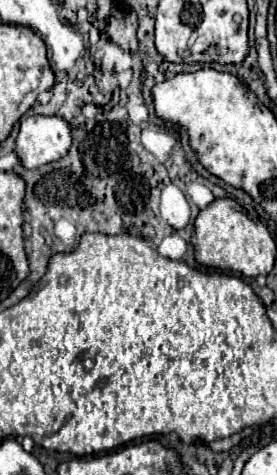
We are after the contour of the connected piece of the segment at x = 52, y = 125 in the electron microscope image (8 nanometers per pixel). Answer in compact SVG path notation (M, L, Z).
M28 116L20 122L16 148L24 168L38 168L60 160L70 148L72 134L68 124L58 116Z

